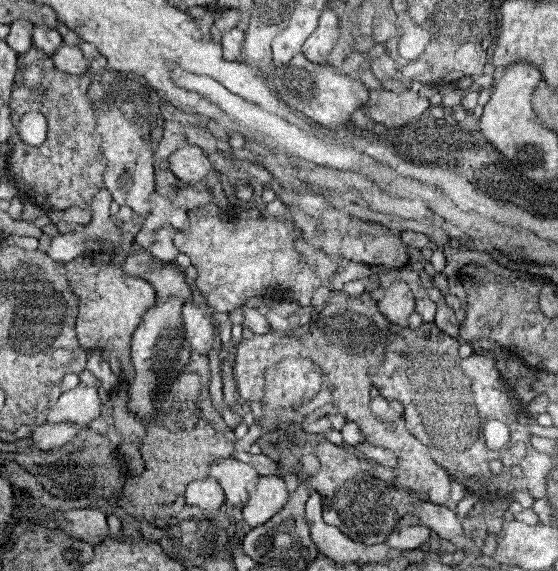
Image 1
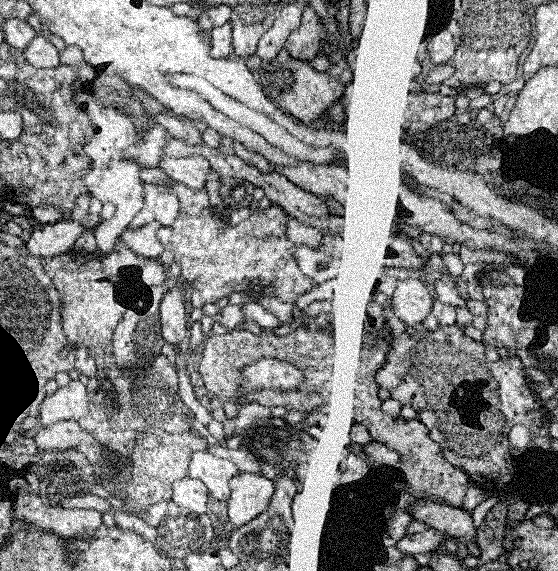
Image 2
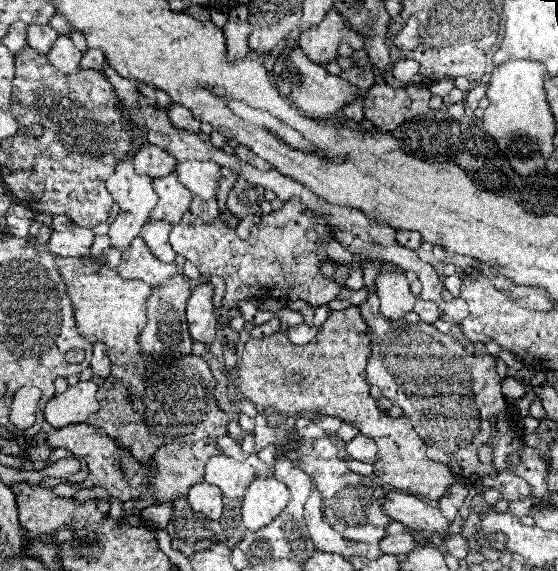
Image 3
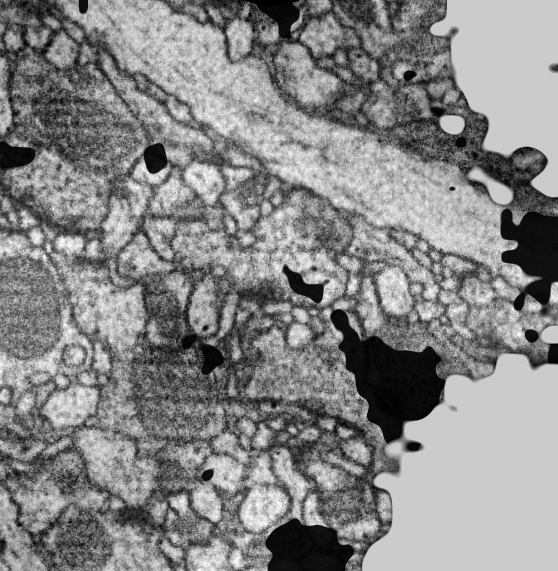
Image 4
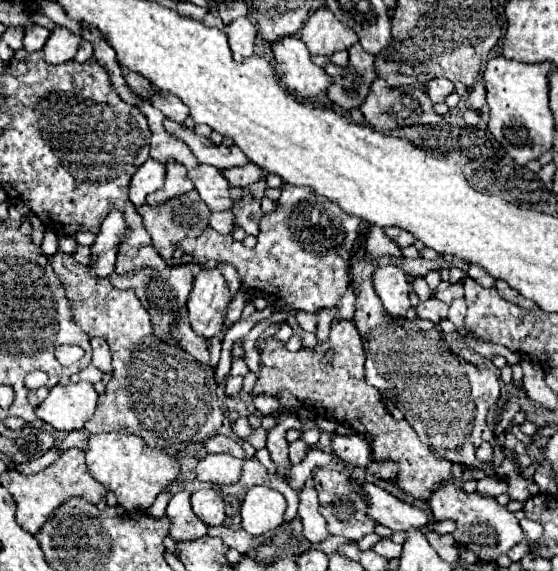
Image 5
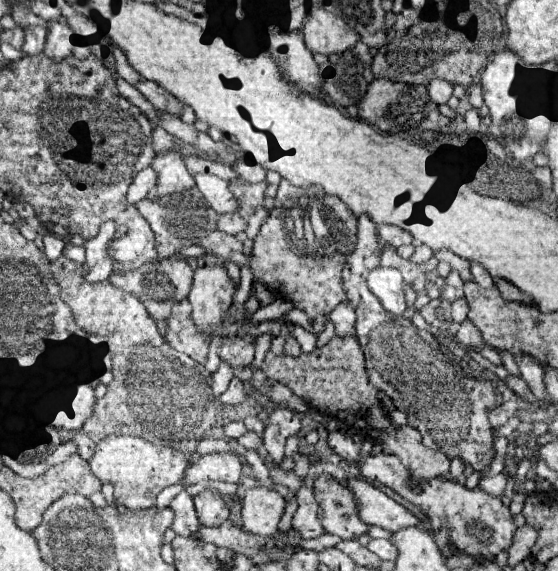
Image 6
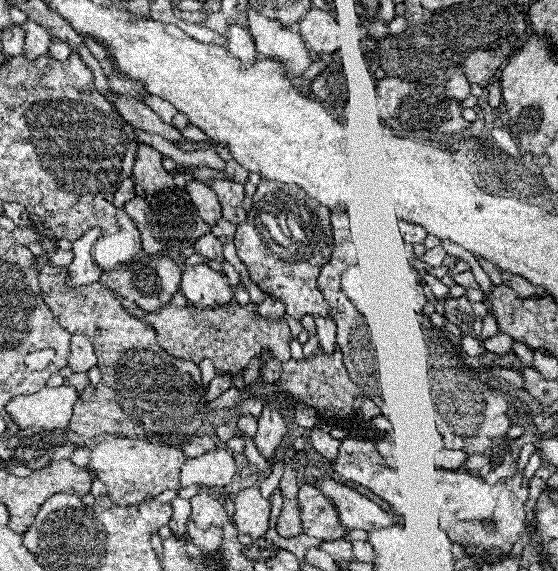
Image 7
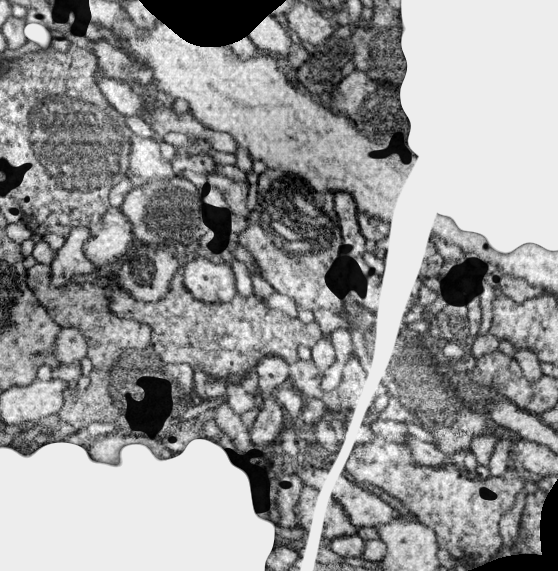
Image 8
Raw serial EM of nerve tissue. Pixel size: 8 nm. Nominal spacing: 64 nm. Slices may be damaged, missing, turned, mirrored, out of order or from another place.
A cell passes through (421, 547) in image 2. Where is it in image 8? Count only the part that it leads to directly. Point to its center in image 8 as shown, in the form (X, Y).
(375, 551)

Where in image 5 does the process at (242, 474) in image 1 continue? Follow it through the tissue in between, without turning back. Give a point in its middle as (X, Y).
(214, 468)

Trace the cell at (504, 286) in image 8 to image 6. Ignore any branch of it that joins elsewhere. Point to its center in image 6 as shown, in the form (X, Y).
(510, 293)

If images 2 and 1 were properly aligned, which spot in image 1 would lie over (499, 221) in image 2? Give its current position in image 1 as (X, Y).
(485, 218)

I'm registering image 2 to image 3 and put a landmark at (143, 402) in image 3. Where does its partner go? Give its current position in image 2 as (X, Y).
(124, 399)

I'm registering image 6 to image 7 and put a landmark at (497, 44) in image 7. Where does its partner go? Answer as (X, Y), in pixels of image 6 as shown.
(475, 47)

